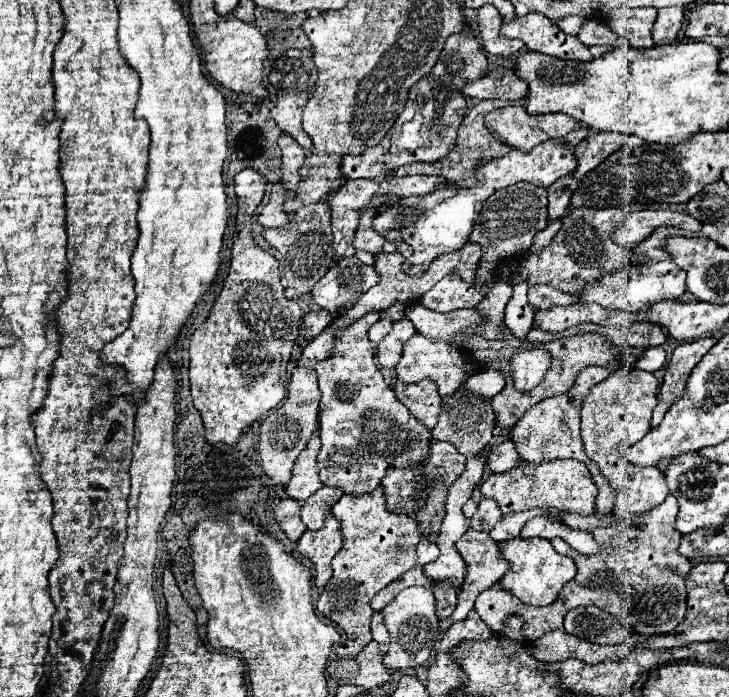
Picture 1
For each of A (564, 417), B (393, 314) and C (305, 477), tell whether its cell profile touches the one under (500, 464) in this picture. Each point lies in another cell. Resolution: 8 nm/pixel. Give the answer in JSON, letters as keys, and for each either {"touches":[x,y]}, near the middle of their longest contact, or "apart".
{"A":{"touches":[515,447]},"B":"apart","C":"apart"}

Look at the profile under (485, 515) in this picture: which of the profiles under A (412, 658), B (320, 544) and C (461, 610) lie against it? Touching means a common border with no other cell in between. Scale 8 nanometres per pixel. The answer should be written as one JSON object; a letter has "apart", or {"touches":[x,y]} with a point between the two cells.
{"A":"apart","B":"apart","C":{"touches":[478,530]}}

